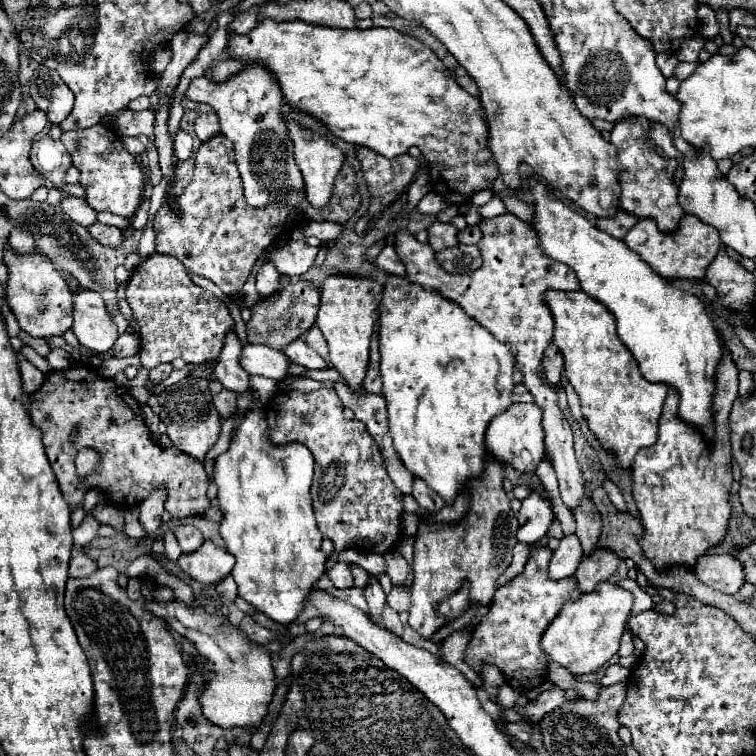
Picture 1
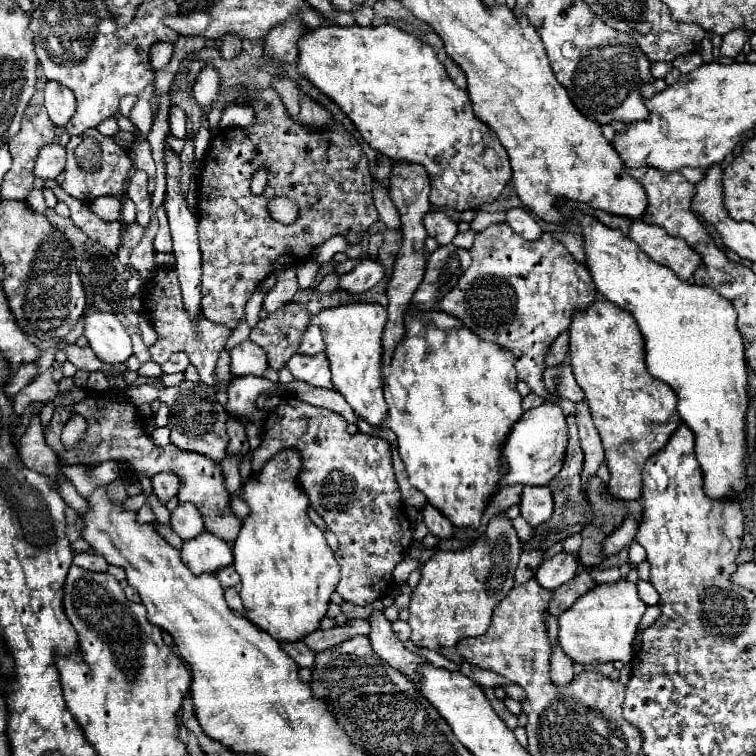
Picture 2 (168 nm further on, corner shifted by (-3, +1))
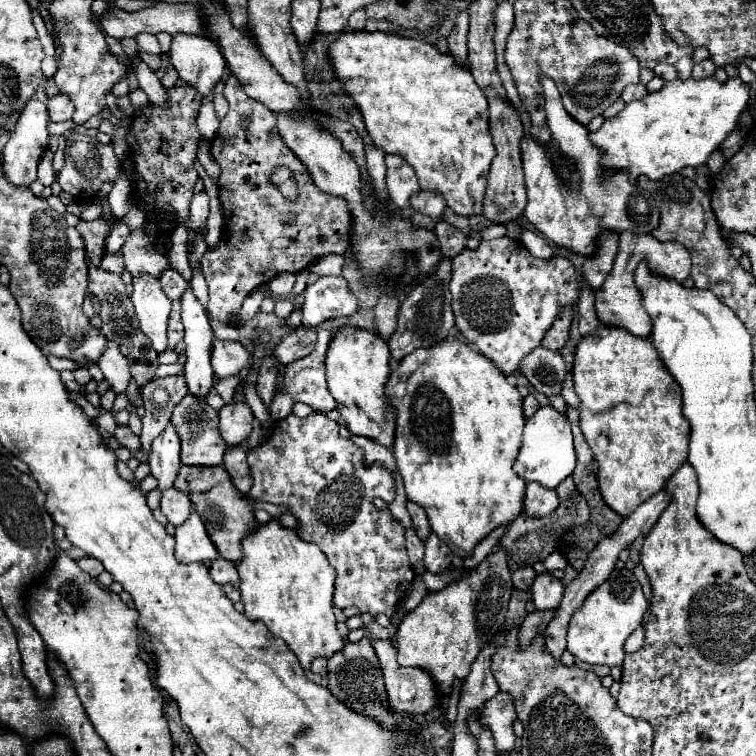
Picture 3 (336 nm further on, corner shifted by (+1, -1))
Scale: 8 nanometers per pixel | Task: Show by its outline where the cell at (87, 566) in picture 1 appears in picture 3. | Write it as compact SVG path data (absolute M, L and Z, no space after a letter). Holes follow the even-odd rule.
M85 556L85 558L77 560L77 564L79 564L79 568L81 568L81 570L85 570L85 572L87 572L87 574L91 574L91 576L99 576L99 574L103 572L101 562L97 562L97 560L95 560L95 558L91 558L91 556Z

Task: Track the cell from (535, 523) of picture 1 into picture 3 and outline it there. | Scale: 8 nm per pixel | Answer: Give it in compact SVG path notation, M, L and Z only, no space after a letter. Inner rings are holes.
M529 482L525 488L525 498L523 498L523 514L531 518L541 518L549 514L551 510L557 508L557 494L555 490L543 488L539 484Z

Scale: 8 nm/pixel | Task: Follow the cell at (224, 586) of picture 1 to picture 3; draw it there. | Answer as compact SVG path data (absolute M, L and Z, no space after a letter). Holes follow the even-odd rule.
M209 560L205 562L211 578L217 582L217 584L237 584L239 582L239 574L237 574L237 568L233 562L229 560Z

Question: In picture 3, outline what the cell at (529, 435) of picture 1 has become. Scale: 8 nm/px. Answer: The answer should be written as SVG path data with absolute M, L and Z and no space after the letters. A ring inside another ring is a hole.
M543 406L531 418L527 418L523 444L519 448L519 456L513 464L513 470L527 482L537 482L545 488L557 488L559 482L563 482L575 470L571 424L553 406Z

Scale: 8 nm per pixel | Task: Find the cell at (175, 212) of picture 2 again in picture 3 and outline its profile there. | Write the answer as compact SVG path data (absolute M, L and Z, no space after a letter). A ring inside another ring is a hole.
M187 286L181 296L181 318L185 326L185 380L187 388L195 396L205 396L213 386L213 368L211 368L211 346L213 330L209 326L203 304L193 294L193 288Z

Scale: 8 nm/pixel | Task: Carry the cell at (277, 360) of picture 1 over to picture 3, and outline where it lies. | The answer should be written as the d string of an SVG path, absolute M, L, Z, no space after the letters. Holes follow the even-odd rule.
M221 342L213 344L213 372L217 378L239 376L245 366L253 366L255 356L241 342Z

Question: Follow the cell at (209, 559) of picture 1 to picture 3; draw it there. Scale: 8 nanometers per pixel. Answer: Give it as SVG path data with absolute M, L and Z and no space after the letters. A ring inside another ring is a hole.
M195 512L193 516L189 516L189 520L185 520L185 524L181 524L181 528L175 530L175 540L175 556L183 564L219 558L219 550L215 548L213 540L205 530L205 524Z

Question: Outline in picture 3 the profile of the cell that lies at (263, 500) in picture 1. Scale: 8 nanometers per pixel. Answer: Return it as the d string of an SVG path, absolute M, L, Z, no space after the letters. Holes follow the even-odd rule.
M277 518L247 534L241 542L243 558L237 562L241 576L239 592L245 604L245 616L261 620L269 632L291 648L301 666L309 670L315 656L329 658L343 648L343 638L335 628L333 586L335 568L329 564L321 548L305 542L297 530L285 528Z

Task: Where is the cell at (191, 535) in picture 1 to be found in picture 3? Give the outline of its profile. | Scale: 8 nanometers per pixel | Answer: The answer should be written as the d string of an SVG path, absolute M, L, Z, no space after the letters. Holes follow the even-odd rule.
M169 488L163 492L161 512L167 516L167 520L173 526L181 526L193 512L193 504L189 496L185 496L185 492L179 492L177 488Z

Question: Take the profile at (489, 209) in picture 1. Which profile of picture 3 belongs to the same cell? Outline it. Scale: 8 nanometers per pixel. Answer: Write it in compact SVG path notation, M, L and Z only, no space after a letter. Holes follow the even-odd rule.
M523 228L523 230L519 232L519 240L521 240L521 244L523 244L533 256L537 256L537 258L549 258L549 256L553 254L553 248L547 244L547 240L545 240L541 234L533 232L533 230Z

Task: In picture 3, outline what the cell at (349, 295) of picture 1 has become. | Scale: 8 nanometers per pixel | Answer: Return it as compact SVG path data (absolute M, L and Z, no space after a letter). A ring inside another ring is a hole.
M341 326L329 342L325 358L325 378L337 410L353 434L367 436L391 448L395 434L395 414L389 410L389 400L383 392L389 376L389 346L377 332L353 326Z

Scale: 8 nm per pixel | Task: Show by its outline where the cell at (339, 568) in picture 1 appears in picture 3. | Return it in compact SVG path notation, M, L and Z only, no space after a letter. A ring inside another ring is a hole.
M289 414L287 418L277 420L269 438L261 442L261 446L247 452L247 462L253 478L249 496L287 506L299 520L299 536L315 542L337 570L333 604L337 608L355 606L361 612L375 616L381 612L391 616L415 578L405 550L405 528L389 510L389 504L395 500L393 474L381 462L367 464L361 448L343 438L339 434L339 424L323 414L313 414L307 418Z

